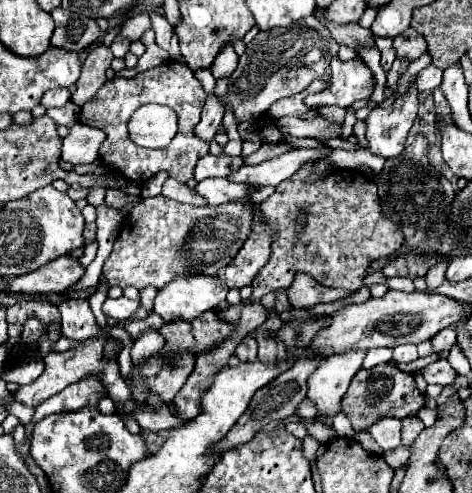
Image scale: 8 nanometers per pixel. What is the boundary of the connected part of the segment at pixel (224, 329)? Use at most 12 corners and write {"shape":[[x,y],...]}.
{"shape":[[215,310],[191,322],[171,322],[159,332],[165,352],[201,354],[233,332]]}

